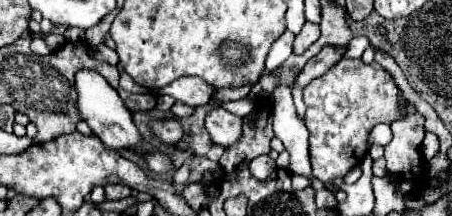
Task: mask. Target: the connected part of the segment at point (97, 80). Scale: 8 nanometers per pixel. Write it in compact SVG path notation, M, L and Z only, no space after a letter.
M89 69L77 71L75 73L75 87L77 87L79 117L91 127L91 131L103 141L105 147L119 151L119 149L127 149L127 147L139 143L139 131L133 125L131 111L125 107L119 93L113 87L109 87L109 83L97 71L89 71Z

